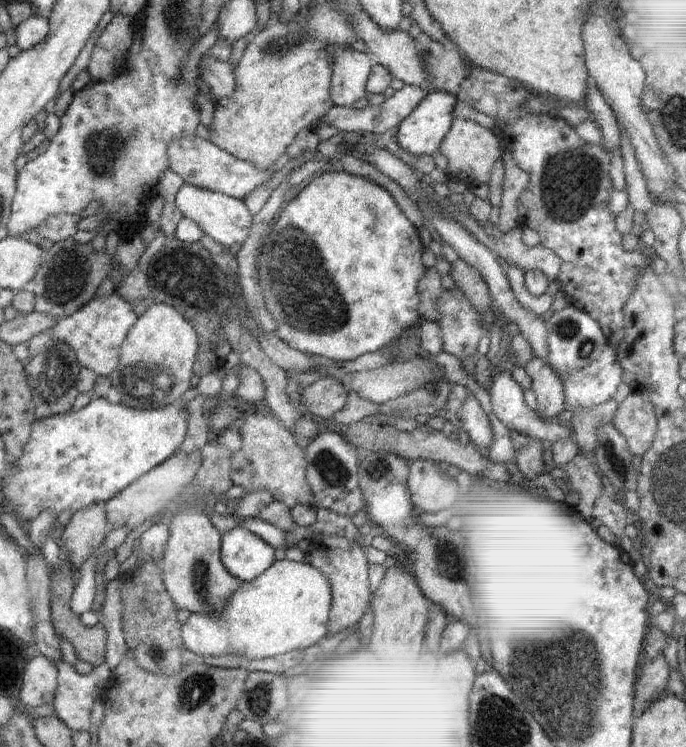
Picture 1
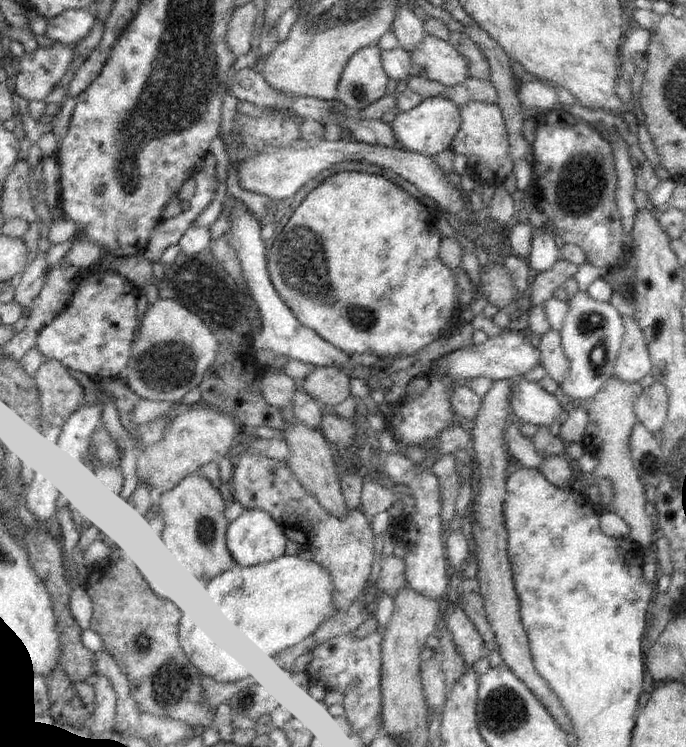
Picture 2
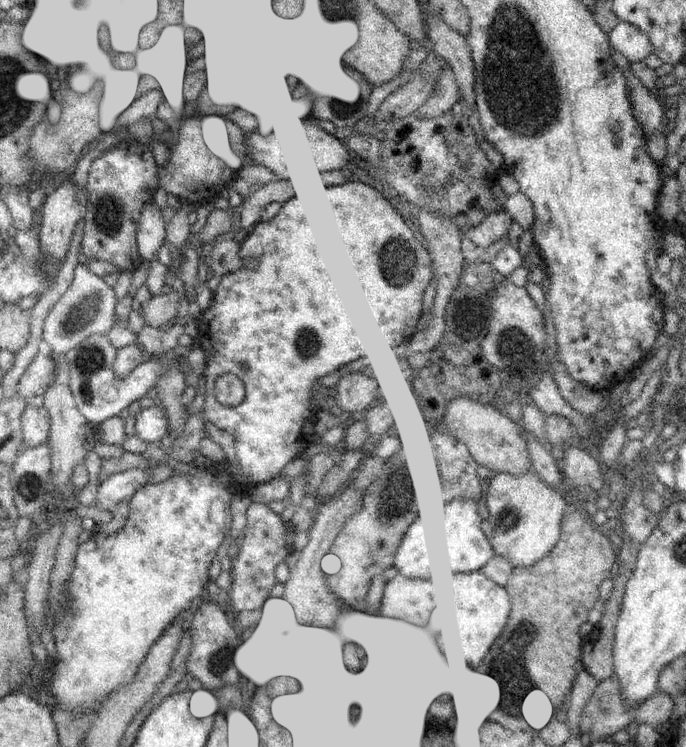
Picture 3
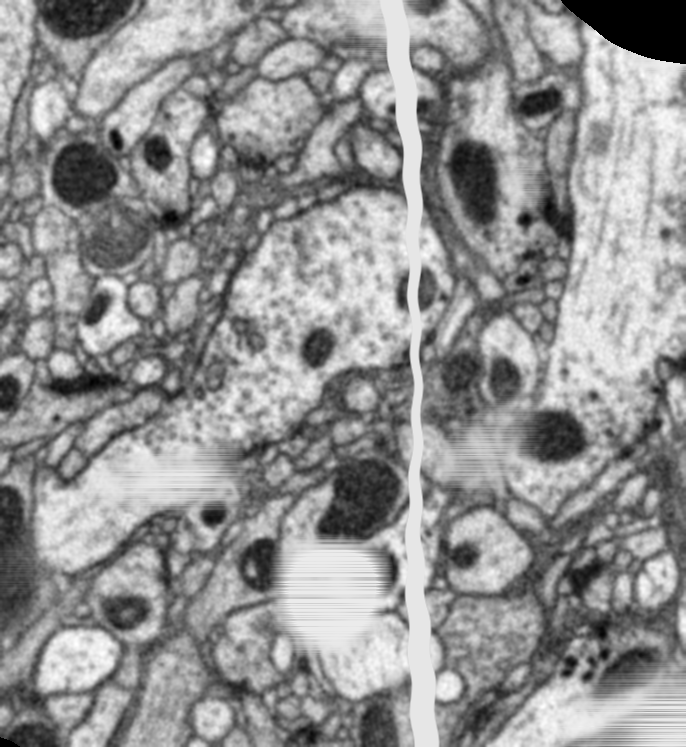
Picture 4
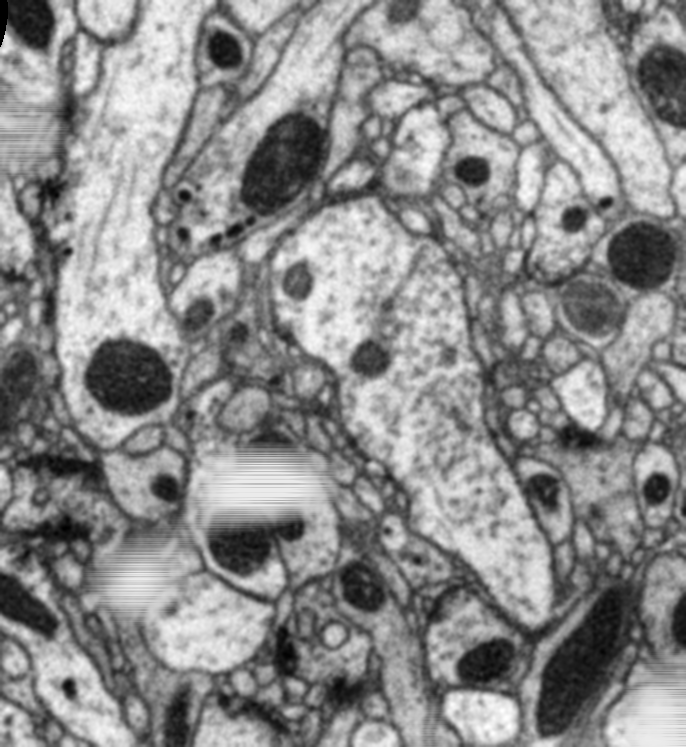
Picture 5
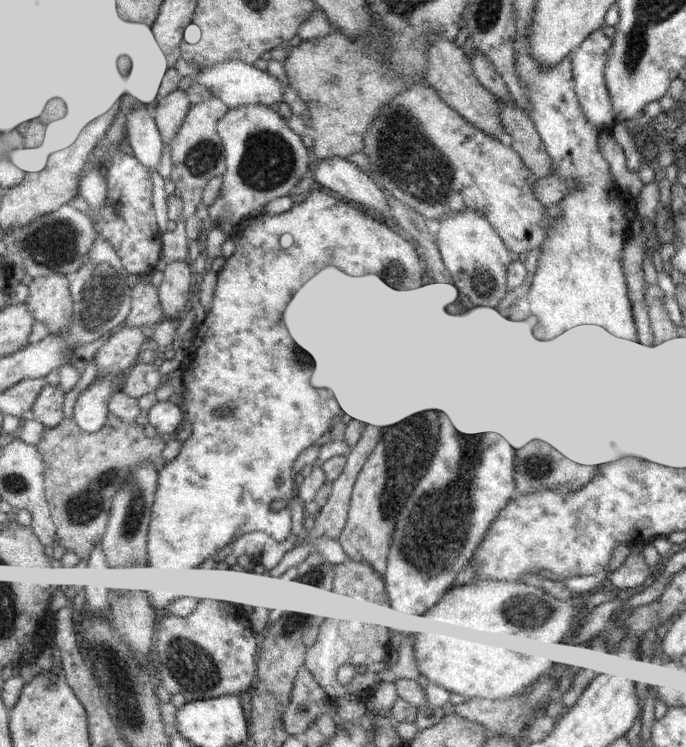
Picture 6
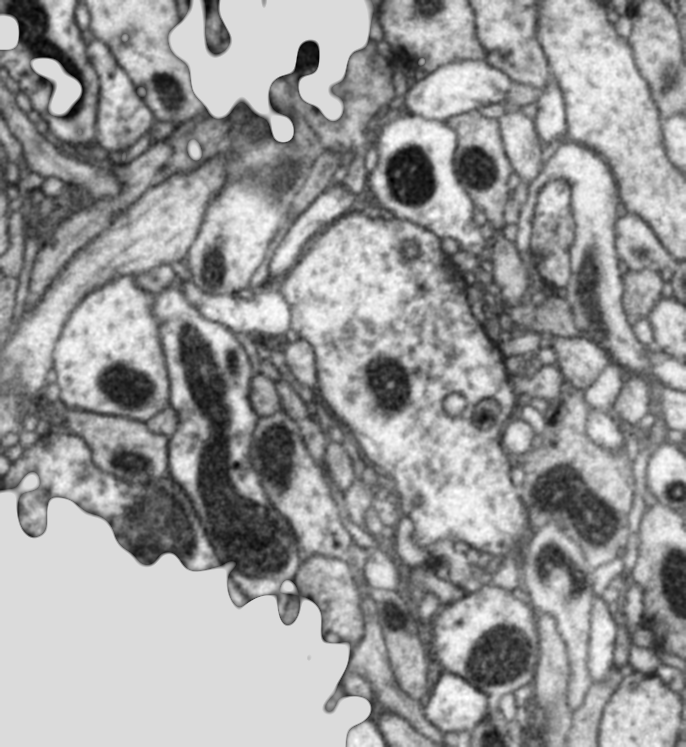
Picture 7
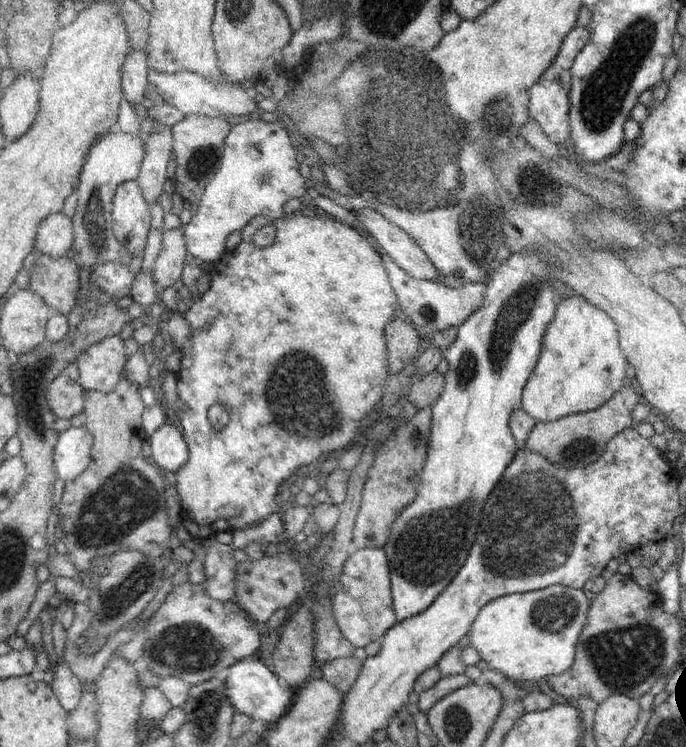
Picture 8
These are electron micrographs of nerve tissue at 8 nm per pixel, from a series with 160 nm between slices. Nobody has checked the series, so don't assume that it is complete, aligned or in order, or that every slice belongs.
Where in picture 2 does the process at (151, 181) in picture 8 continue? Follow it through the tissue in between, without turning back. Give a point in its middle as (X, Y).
(442, 64)

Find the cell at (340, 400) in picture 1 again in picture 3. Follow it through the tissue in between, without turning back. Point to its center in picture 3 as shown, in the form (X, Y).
(355, 393)

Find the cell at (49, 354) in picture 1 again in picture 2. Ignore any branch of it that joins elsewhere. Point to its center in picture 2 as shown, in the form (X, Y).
(60, 392)

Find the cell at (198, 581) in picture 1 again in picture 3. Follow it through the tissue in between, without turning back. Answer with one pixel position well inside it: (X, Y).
(525, 513)

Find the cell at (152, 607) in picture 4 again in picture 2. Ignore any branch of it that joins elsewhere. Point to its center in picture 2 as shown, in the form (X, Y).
(466, 643)

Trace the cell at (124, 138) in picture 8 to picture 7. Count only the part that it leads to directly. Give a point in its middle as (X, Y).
(594, 289)

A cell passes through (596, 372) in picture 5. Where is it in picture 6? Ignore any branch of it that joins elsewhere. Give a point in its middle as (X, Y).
(91, 412)

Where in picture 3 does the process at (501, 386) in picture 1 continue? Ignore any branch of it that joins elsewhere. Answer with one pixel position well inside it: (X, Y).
(151, 426)

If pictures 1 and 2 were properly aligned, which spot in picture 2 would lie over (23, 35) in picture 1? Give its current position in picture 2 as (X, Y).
(39, 19)

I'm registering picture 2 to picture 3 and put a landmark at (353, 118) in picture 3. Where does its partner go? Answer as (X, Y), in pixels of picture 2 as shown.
(355, 110)

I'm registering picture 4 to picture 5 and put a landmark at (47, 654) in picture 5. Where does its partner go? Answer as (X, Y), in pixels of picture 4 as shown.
(547, 736)

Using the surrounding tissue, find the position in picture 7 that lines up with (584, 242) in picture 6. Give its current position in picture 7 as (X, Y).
(105, 245)

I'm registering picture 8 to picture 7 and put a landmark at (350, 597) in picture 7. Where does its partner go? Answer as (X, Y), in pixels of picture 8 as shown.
(341, 595)

